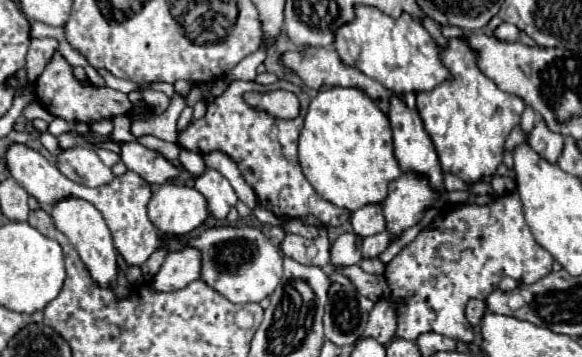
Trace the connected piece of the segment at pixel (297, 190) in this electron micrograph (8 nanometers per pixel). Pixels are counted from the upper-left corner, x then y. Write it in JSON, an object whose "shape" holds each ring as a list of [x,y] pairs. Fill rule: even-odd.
{"shape":[[[232,81],[224,95],[216,97],[208,105],[208,115],[202,119],[196,119],[178,135],[178,147],[186,151],[196,151],[196,153],[212,153],[212,151],[222,151],[226,153],[240,169],[244,181],[252,187],[256,193],[256,199],[260,207],[272,211],[278,217],[308,217],[314,215],[320,219],[326,227],[340,227],[350,219],[348,209],[340,209],[332,205],[330,201],[324,201],[314,187],[306,181],[300,163],[298,163],[298,135],[302,129],[304,113],[308,111],[310,97],[294,83],[290,81],[276,81],[272,85],[258,85],[256,81]],[[272,89],[286,89],[292,91],[302,105],[302,111],[296,119],[284,121],[276,119],[264,111],[256,111],[246,101],[242,95],[246,91],[272,91]]]}

